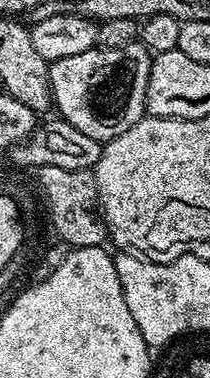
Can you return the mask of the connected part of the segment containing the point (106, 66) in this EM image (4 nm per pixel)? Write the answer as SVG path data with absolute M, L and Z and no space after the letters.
M137 40L119 49L95 47L84 51L84 55L68 55L68 59L49 62L50 99L53 108L58 108L57 116L76 127L76 131L84 131L84 135L103 143L112 140L116 135L124 135L128 127L135 125L141 117L147 116L146 92L151 60L150 50L141 40Z

